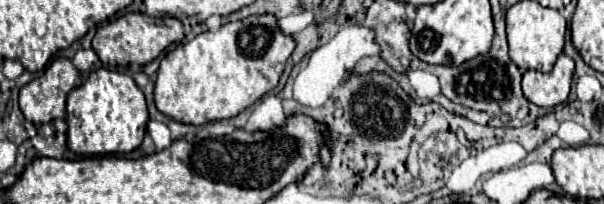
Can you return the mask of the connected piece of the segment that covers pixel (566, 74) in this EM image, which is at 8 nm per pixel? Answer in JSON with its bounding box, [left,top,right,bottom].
[522,53,574,109]

